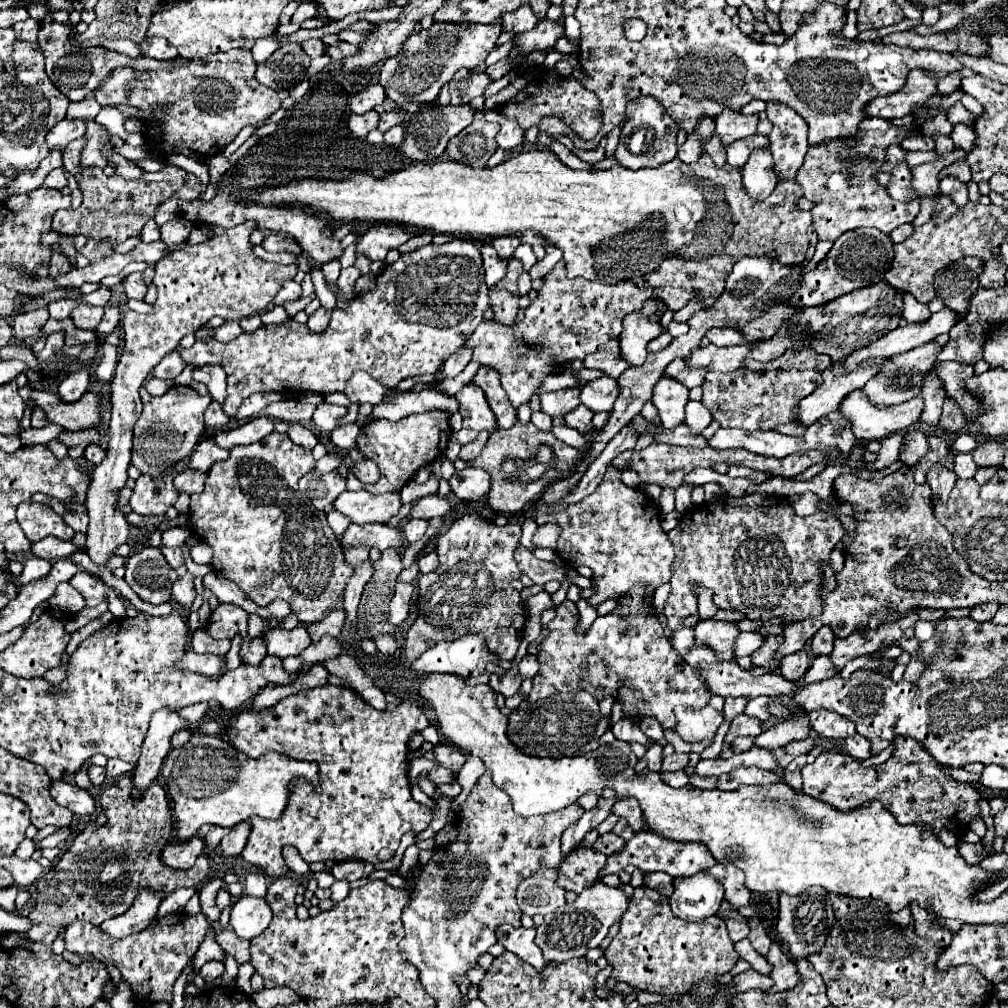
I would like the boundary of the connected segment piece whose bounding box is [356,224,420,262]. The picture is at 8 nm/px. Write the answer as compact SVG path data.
M376 224L376 226L372 226L362 236L362 240L358 242L356 252L366 254L372 262L374 260L384 260L390 250L394 250L400 244L408 242L416 234L420 234L420 232L418 230L410 230L406 226L398 226L398 224Z

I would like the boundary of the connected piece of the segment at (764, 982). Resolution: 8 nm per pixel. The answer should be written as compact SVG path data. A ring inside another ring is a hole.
M750 968L742 974L738 974L732 980L732 986L736 988L736 992L746 992L746 990L764 990L766 992L772 986L772 978L764 976L764 974L758 974Z

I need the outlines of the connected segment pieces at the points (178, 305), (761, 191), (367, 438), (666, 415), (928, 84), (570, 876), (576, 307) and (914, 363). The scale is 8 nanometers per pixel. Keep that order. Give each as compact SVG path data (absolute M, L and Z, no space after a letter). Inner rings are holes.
M246 220L240 226L210 238L208 242L170 252L164 260L156 262L154 284L158 290L158 298L152 304L154 312L124 314L122 320L124 350L122 356L118 358L118 366L110 384L112 386L110 442L106 458L92 472L92 482L86 498L86 508L90 516L90 526L86 532L88 536L86 554L98 566L104 566L106 560L114 556L112 550L116 550L130 538L130 524L126 522L122 510L118 508L118 490L122 490L128 480L126 470L130 466L132 428L142 412L142 402L138 396L142 382L150 376L152 368L168 352L178 348L180 340L186 334L194 334L214 316L222 316L226 320L242 320L246 316L264 312L266 306L282 288L282 284L286 280L292 280L298 272L296 266L272 264L258 258L252 252L250 244L250 234L254 228L258 228L258 222ZM174 290L180 290L180 294L176 294Z
M756 148L750 154L748 162L742 166L742 182L754 200L764 200L772 194L778 184L778 176L774 174L774 160L768 148Z
M432 410L424 414L412 414L410 418L403 418L398 422L388 420L372 420L360 429L356 448L362 452L364 458L376 462L380 468L380 480L376 484L364 484L364 488L370 494L384 494L384 492L396 492L400 490L422 466L430 466L440 456L444 456L444 450L448 446L450 438L450 414L444 410Z
M662 376L654 386L652 402L662 418L664 428L674 428L684 422L684 406L688 402L688 388L674 378Z
M914 68L902 90L884 98L876 98L874 102L870 102L870 106L866 106L866 112L870 116L886 120L914 114L918 108L926 106L926 102L936 94L936 84L938 78L934 78L932 72Z
M580 842L578 848L560 862L556 884L564 890L574 890L576 894L580 894L586 886L598 882L598 874L604 864L604 854L598 854L596 850L592 850L592 846L584 846L584 842Z
M560 260L542 280L544 286L538 292L538 298L532 300L522 322L514 326L504 326L494 320L482 322L464 344L472 348L474 360L500 374L502 388L514 408L524 404L538 390L540 382L552 374L554 366L564 366L572 358L582 360L600 344L618 338L624 316L642 310L644 302L652 298L652 290L638 288L632 282L602 284L584 278L570 280L566 276L564 260Z
M934 340L934 342L928 342L926 346L920 346L920 348L914 348L910 352L904 352L904 354L898 354L898 356L890 358L884 364L884 370L878 372L872 380L868 380L864 384L862 392L878 408L890 408L890 406L902 404L904 400L910 400L910 398L918 396L920 388L922 388L922 374L932 368L932 362L940 354L940 350L942 350L942 346Z

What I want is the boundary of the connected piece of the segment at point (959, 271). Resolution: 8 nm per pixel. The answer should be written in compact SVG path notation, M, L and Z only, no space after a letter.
M964 256L934 274L936 296L956 312L956 318L964 318L970 306L970 296L978 290L978 274L982 272L980 258Z

